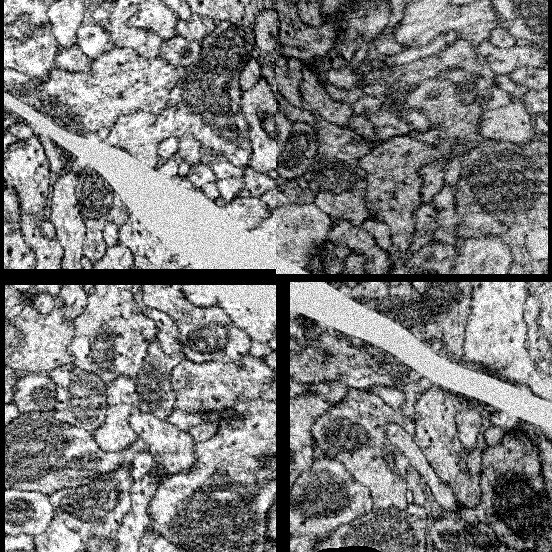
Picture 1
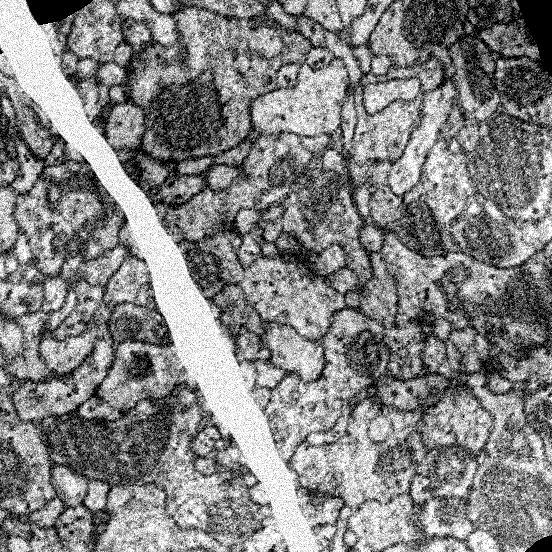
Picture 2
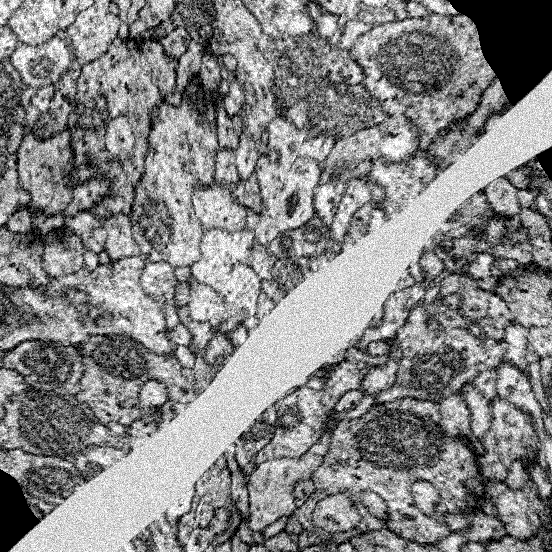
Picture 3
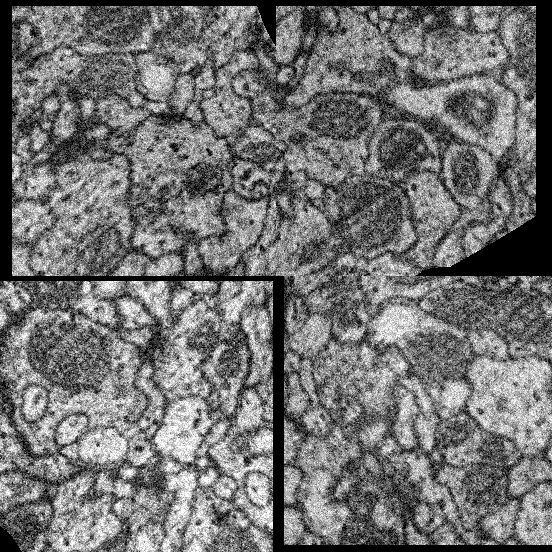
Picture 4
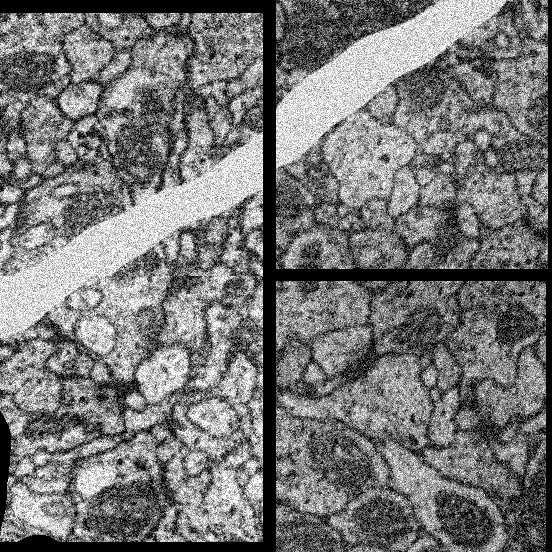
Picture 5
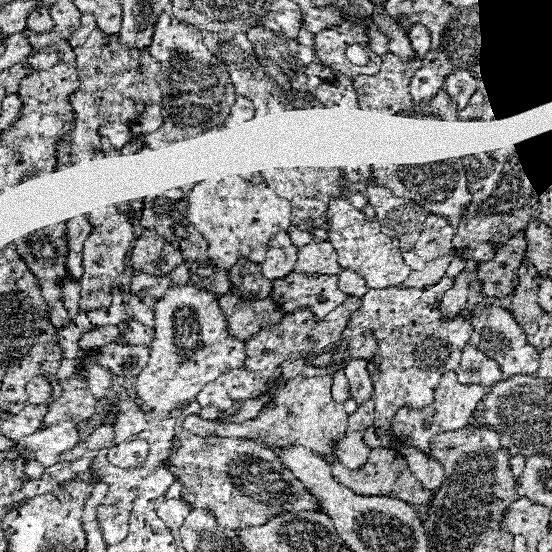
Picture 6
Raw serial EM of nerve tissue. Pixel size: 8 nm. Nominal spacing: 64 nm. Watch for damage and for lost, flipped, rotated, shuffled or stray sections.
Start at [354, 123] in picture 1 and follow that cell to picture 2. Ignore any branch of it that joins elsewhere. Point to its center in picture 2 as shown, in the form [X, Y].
[99, 272]

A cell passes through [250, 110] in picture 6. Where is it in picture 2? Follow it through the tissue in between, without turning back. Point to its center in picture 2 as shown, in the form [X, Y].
[94, 409]

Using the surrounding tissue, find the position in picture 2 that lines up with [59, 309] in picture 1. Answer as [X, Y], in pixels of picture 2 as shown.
[353, 524]

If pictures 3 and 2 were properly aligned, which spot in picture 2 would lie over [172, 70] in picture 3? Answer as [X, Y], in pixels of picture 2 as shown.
[300, 457]

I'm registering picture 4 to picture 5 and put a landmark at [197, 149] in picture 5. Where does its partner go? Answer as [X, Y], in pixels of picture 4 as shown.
[417, 504]

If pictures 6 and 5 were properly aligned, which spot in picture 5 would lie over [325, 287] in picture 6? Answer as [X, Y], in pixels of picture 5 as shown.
[443, 227]

